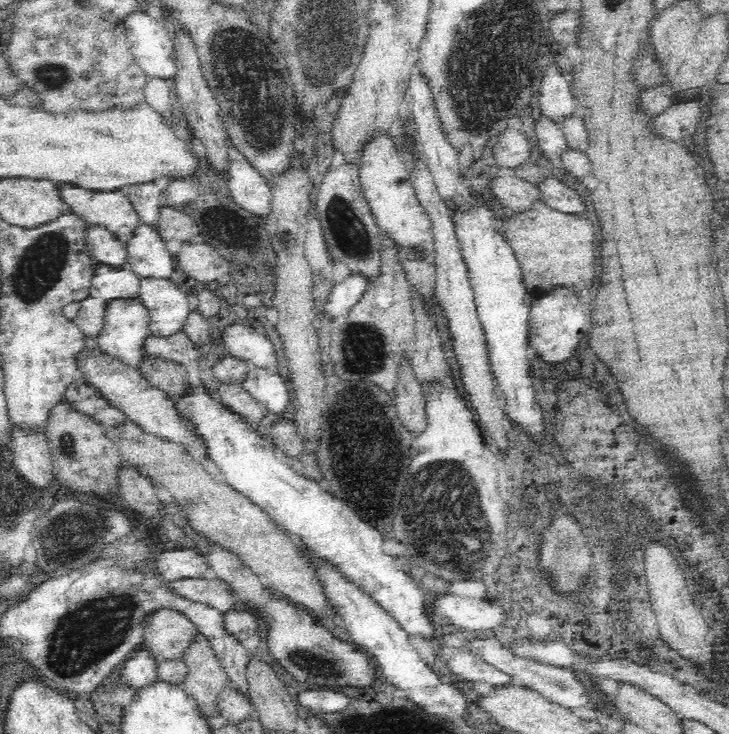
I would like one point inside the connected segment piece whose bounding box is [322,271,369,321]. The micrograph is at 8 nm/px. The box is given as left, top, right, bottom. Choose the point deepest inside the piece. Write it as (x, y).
(343, 296)

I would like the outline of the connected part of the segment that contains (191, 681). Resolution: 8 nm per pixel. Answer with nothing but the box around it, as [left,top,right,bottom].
[182,633,229,717]

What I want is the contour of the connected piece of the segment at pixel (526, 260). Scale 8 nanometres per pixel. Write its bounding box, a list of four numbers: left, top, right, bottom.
[502,199,598,297]

